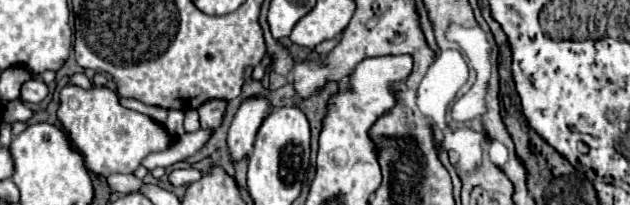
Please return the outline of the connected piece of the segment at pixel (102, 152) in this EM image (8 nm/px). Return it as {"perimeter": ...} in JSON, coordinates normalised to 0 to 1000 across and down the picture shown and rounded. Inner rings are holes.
{"perimeter":[[[111,410],[102,420],[95,449],[92,585],[108,644],[114,712],[130,751],[137,820],[159,859],[184,839],[206,849],[222,810],[229,761],[267,732],[279,693],[279,673],[241,576],[194,527],[184,449],[156,449],[152,429],[130,439]]]}

